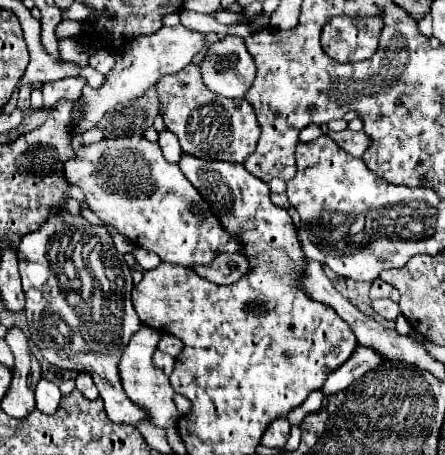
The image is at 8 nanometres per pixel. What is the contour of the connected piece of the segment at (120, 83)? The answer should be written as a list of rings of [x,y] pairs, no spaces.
[[[182,24],[168,28],[162,26],[158,32],[150,36],[140,36],[130,40],[118,54],[116,66],[110,74],[106,74],[106,82],[102,88],[94,90],[90,86],[84,86],[82,90],[82,102],[84,102],[84,114],[78,122],[74,122],[74,134],[82,134],[98,124],[104,112],[108,112],[118,102],[128,102],[140,98],[150,86],[154,86],[164,74],[174,74],[188,66],[192,58],[206,46],[206,34],[184,28]]]

